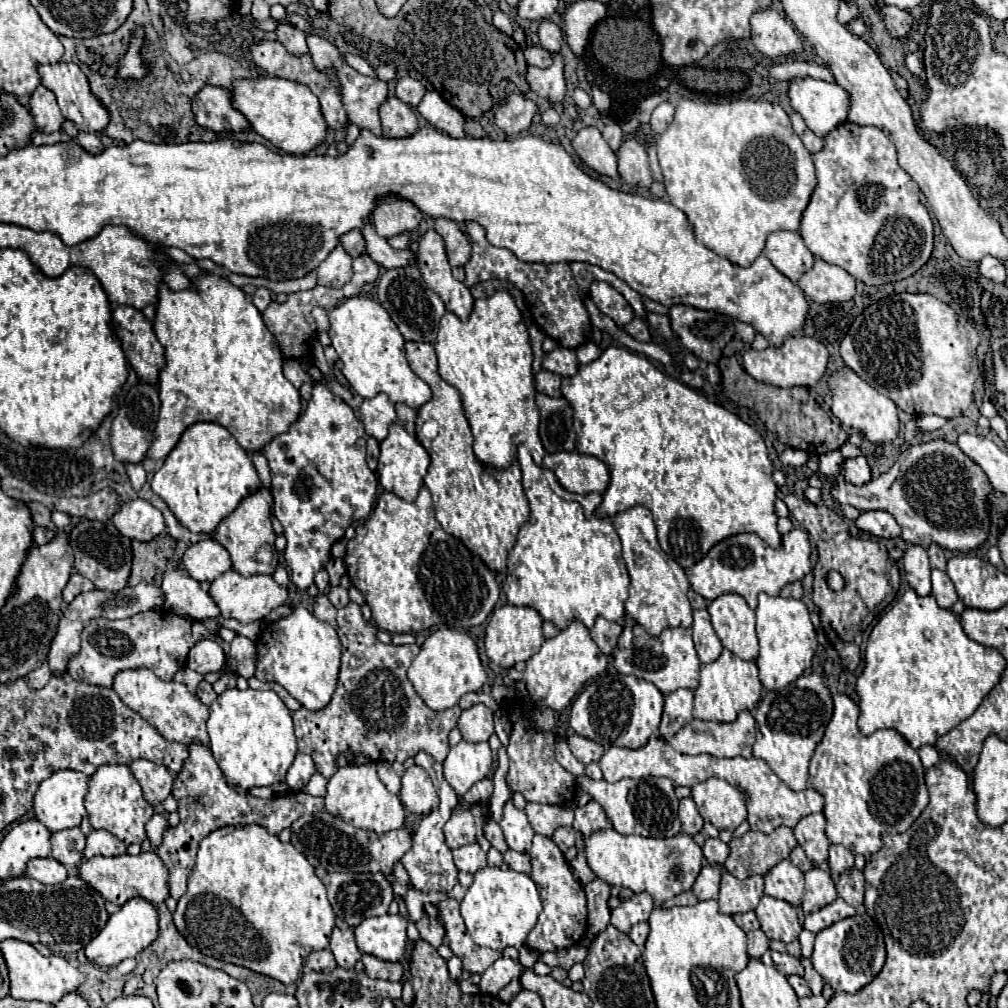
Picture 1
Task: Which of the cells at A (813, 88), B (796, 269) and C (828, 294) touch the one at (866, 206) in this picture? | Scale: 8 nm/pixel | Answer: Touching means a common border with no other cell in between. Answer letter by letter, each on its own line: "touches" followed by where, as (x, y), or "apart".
A: touches (835, 128)
B: touches (805, 244)
C: touches (838, 266)

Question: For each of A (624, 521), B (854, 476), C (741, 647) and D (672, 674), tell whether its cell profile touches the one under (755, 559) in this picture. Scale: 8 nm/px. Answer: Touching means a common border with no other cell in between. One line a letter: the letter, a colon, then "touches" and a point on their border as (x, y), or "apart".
A: touches (687, 578)
B: apart
C: touches (736, 594)
D: apart

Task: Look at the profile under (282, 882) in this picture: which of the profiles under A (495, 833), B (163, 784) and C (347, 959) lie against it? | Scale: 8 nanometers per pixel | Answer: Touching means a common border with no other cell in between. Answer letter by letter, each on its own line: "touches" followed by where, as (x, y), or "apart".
A: apart
B: apart
C: touches (330, 936)

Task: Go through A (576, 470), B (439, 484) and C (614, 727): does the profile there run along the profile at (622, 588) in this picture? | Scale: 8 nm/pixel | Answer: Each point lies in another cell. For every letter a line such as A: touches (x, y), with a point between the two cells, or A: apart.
A: touches (566, 488)
B: touches (528, 517)
C: apart

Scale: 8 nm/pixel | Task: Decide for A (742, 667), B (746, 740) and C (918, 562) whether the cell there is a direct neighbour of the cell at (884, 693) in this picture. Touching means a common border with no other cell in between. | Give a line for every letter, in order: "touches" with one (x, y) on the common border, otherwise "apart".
A: apart
B: apart
C: touches (919, 594)

